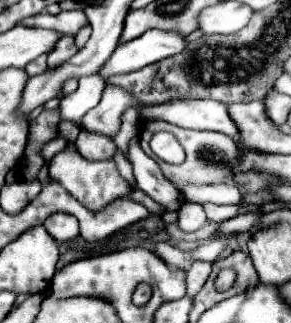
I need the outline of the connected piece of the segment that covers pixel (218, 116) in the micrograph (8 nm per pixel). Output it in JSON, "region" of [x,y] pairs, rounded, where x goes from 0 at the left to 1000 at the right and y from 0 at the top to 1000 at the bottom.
{"region":[[[653,303],[653,310],[584,310],[564,322],[488,328],[481,359],[495,372],[564,372],[605,384],[619,396],[660,402],[735,402],[784,415],[797,427],[818,421],[818,396],[777,347],[763,316],[722,303]]]}

